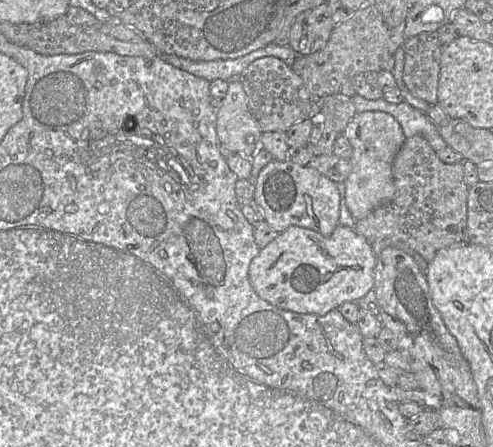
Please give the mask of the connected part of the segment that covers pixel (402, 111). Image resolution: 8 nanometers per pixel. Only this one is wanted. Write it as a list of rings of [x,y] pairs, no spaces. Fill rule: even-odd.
[[[358,94],[352,97],[352,101],[357,113],[380,111],[392,115],[401,125],[406,138],[422,136],[435,152],[448,146],[439,132],[439,126],[435,125],[425,113],[413,108],[405,101],[393,104],[383,98],[368,100]]]

